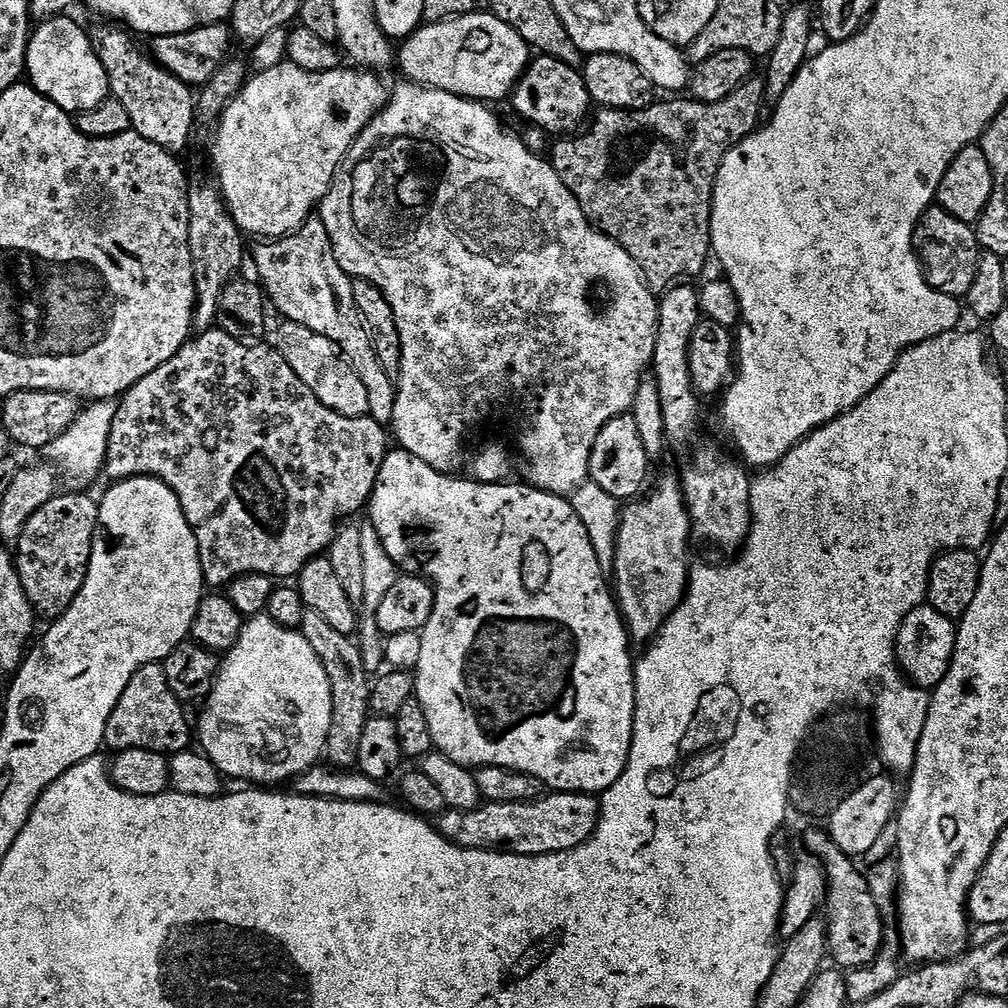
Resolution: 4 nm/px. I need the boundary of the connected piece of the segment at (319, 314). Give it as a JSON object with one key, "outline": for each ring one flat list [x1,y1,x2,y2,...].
{"outline":[[310,218,298,229,288,236,273,239,271,242,260,242,256,249,251,249,250,260,256,263,256,272,259,283,262,285,267,299,284,315,285,321,301,324,314,334,322,334,330,338,340,348,341,354,350,362,354,374,362,381,362,386,366,386,366,398,370,398,368,415,374,422,385,426,391,425,394,418,394,402,396,401,396,386,393,377,382,370,382,362,378,362,378,354,372,345,372,339,367,328,364,327,364,320,360,316,358,306,354,306,354,290,352,289,353,277,347,276,338,266,334,258,334,246,330,242,330,234,326,234,326,226,319,218]]}

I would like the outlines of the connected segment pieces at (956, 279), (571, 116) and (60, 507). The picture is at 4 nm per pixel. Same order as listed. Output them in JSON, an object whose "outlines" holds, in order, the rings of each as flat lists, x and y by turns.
{"outlines":[[[930,207,924,211,914,230,914,246,926,282,934,291,957,298,967,297,970,286,974,286,974,274,978,274,982,251,973,225,954,218,954,214,945,208]],[[541,55,529,63,528,69,516,83,510,97,511,104,522,119,537,124,544,132,560,132,556,134,572,134,583,129,594,108,590,94,584,88,583,75,566,62]],[[68,490,46,502,46,506,26,522,26,530,22,530,14,545,14,563,33,612,55,618,78,598,78,590,82,590,88,577,92,539,99,517,100,506,95,499,92,501,88,494]]]}

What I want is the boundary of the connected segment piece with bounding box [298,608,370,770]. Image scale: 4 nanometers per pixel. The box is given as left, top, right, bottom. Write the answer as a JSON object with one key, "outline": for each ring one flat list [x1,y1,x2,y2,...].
{"outline":[[309,608,304,610,304,617,298,631,306,638,306,642,310,642,314,654,318,654,318,662,322,662,326,670,326,678,330,678,332,713,324,756,333,768,351,769,356,763,358,746,362,742,362,730,370,715,368,707,370,675,368,676,367,670,364,669,364,656,352,636,338,634,338,630,333,630,316,611]]}

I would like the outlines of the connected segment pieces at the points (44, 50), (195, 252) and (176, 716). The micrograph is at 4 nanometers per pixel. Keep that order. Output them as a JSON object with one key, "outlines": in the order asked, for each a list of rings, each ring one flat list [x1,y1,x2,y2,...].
{"outlines":[[[68,14,54,16,35,25,28,38,26,76,32,87,50,98,50,102,66,113,75,114,109,99,110,89,108,75,102,62,98,62,98,54,94,54,86,28,70,17]],[[193,183,188,190,190,206,190,258,194,262,194,286,196,287,196,309,192,315,192,327,197,333,207,332,216,324,218,298,222,290,246,264,246,237,228,213,228,204,215,183]],[[163,663,142,666,130,678,126,690,122,690,122,698,118,698,118,706,110,714,110,722,106,722,105,745,116,752,131,748,145,748,165,754,189,751,194,740,194,728,188,725,188,716,184,713,185,705,170,690,170,682,166,682]]]}

